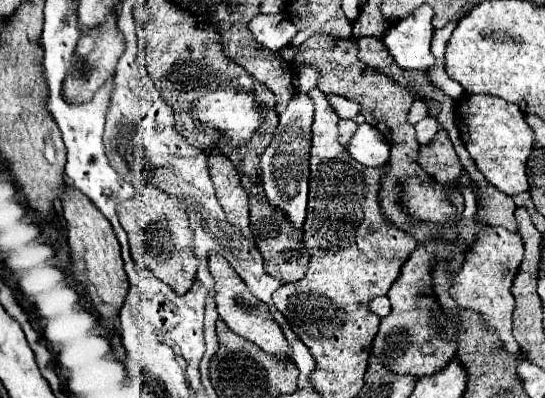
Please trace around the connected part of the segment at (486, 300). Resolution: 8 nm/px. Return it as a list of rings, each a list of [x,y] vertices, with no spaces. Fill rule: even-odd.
[[[503,227],[483,229],[473,249],[469,249],[464,256],[461,271],[457,273],[451,295],[463,309],[479,311],[485,319],[485,325],[497,329],[505,349],[513,355],[517,353],[517,341],[511,335],[511,313],[515,309],[515,299],[511,293],[513,277],[519,271],[523,261],[523,241],[519,235],[505,231]]]

